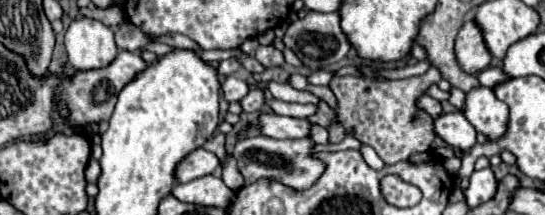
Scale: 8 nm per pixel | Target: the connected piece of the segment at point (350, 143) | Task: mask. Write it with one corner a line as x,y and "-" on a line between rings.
347,135
341,143
337,143
337,145
315,145
313,143
313,149
315,151
341,151
341,149
361,149
361,141
357,139
357,137
353,137
353,135

